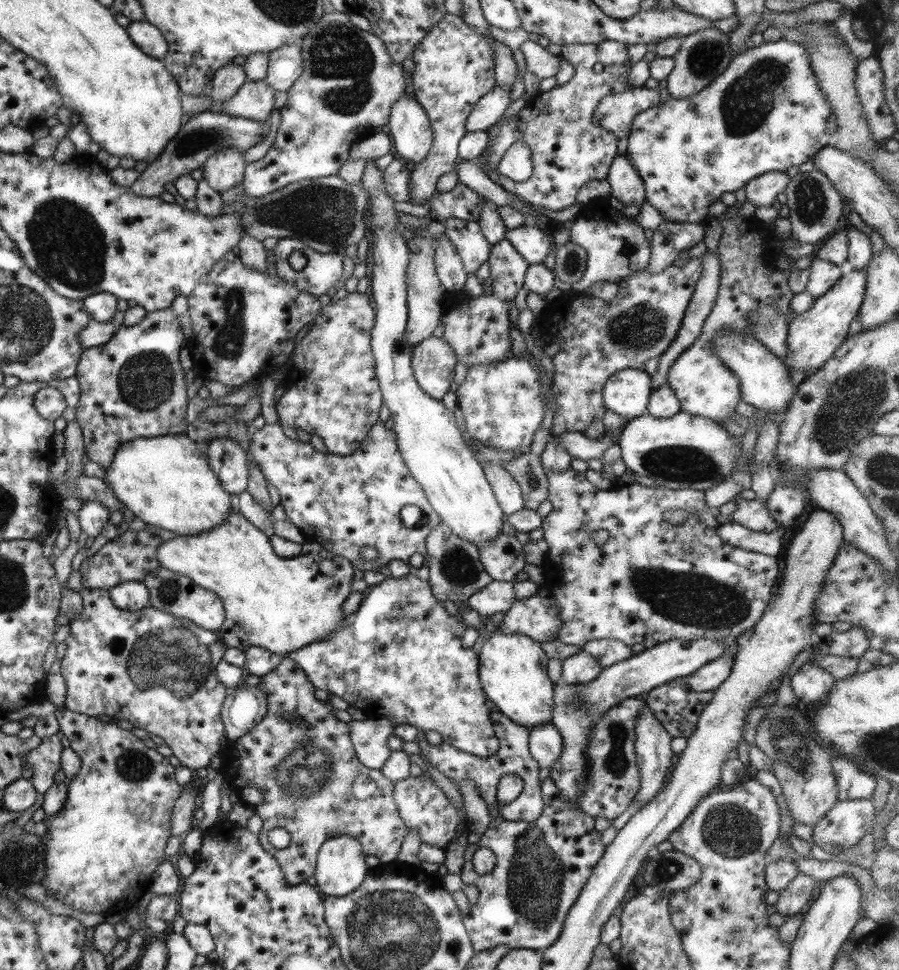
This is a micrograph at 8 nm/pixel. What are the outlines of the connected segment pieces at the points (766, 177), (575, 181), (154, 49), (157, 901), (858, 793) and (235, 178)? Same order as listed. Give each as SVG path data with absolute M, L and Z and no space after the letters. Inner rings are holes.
M764 172L748 180L745 184L745 200L754 208L771 206L777 198L782 198L782 193L789 177L784 172Z
M612 41L567 44L561 46L559 55L572 67L571 78L548 91L539 91L515 116L501 116L495 124L484 130L488 138L488 155L484 164L486 168L495 169L496 174L501 155L510 144L524 142L531 150L531 176L518 183L497 174L498 186L533 207L553 211L574 204L575 196L585 182L606 178L612 158L616 155L618 138L603 128L593 126L592 114L604 96L619 94L632 87L627 83L630 63L627 60L627 48L623 44Z
M130 21L126 33L146 56L161 61L167 53L167 44L163 35L147 21Z
M173 895L152 896L145 908L145 925L153 936L161 936L178 914L178 900Z
M844 756L832 759L838 800L869 799L875 786L874 777L859 770L859 767Z
M232 148L212 154L200 167L202 179L219 194L239 187L246 165L243 155Z

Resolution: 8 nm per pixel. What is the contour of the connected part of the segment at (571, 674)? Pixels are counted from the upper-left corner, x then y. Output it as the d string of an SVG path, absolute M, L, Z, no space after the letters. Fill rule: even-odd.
M582 650L561 660L561 679L565 684L587 684L597 678L601 670L597 661Z

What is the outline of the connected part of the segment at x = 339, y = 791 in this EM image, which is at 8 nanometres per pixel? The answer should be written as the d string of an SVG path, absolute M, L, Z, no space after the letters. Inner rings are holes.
M283 656L271 672L261 676L256 687L265 693L265 716L251 730L234 740L229 750L220 752L222 759L219 771L240 802L261 818L262 827L256 836L257 840L263 850L277 861L285 883L288 886L306 883L314 873L319 847L329 837L337 835L356 838L365 855L375 856L383 864L395 862L407 830L393 800L393 783L379 771L365 768L357 761L348 724L333 715L328 699L319 695L301 668L288 656ZM290 712L296 712L296 724L284 717ZM271 828L284 828L289 833L288 846L275 849L267 841L267 832Z

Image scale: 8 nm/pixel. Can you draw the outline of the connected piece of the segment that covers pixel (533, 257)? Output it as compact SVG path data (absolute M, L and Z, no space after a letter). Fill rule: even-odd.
M525 223L517 228L506 229L504 238L529 265L543 263L549 252L549 245L554 245L552 237L547 237L539 227L530 223Z

